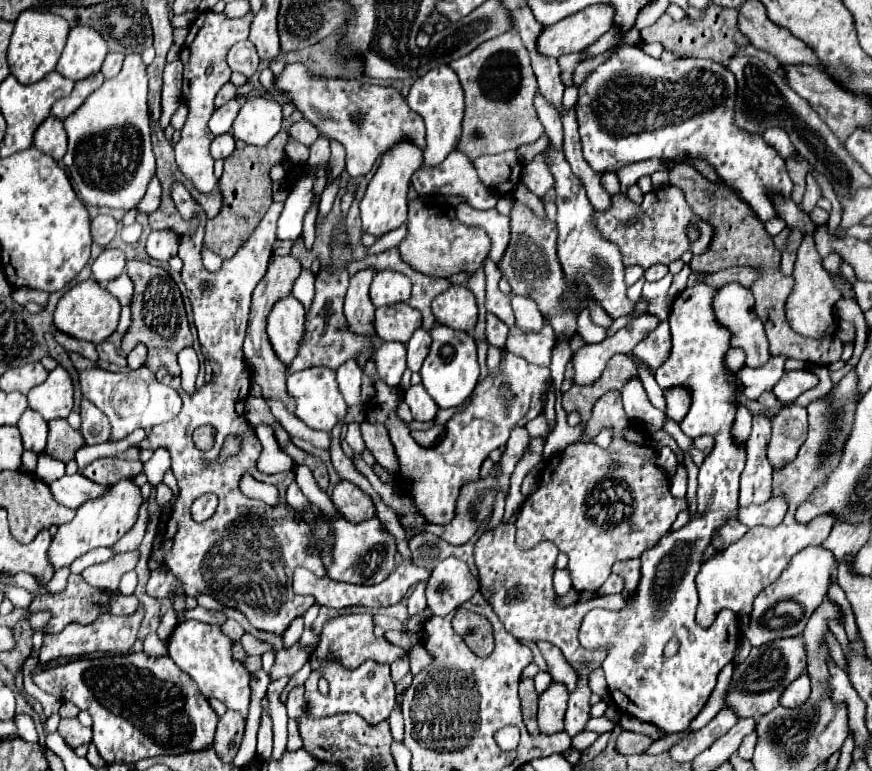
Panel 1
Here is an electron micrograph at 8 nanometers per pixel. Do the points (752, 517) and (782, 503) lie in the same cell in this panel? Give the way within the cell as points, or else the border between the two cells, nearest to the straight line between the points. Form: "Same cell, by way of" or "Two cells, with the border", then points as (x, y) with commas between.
Same cell, by way of (767, 506)

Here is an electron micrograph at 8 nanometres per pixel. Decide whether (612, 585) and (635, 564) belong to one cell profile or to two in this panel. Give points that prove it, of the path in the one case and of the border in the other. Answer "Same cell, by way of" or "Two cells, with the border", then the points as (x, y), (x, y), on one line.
Two cells, with the border (611, 573), (618, 574), (619, 576), (622, 576), (624, 578), (625, 587), (622, 593)

